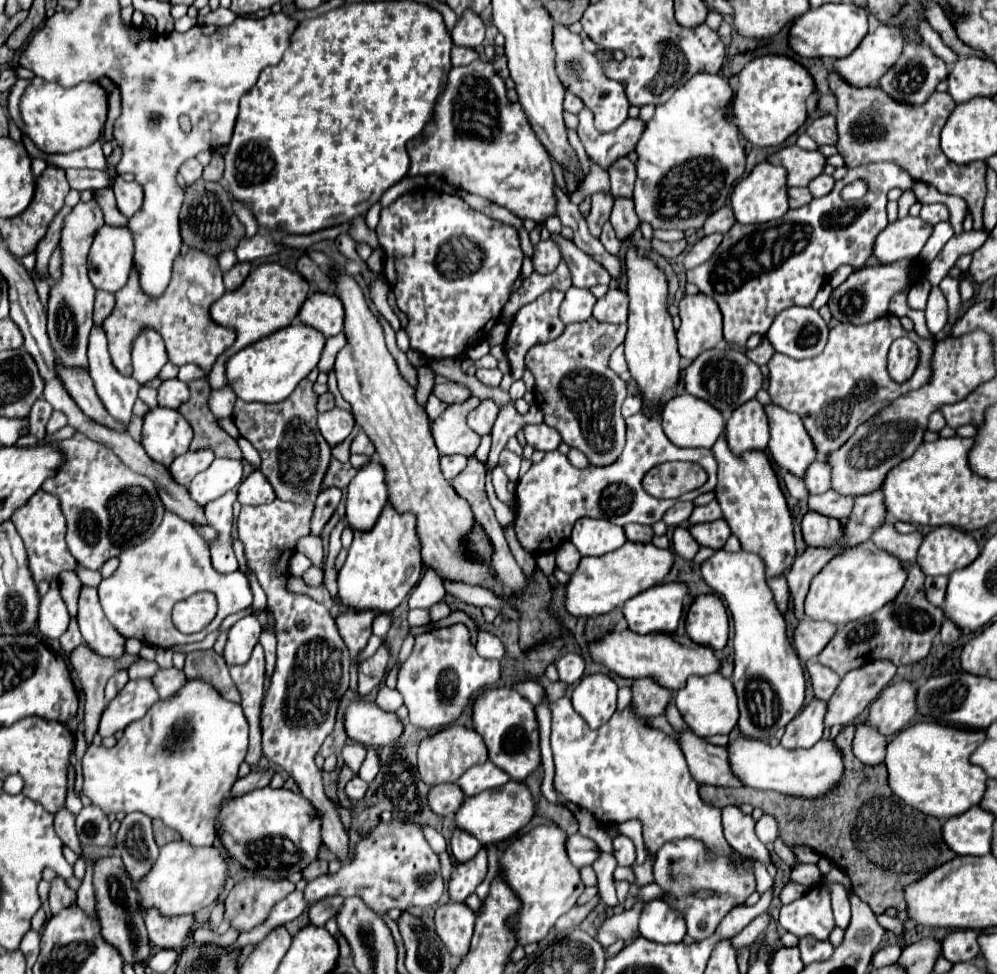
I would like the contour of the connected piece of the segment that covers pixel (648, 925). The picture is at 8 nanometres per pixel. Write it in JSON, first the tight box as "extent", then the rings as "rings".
{"extent":[639,900,685,944],"rings":[[[651,900],[641,918],[639,918],[639,932],[643,938],[659,944],[673,944],[681,942],[685,936],[685,920],[677,916],[667,904],[661,900]]]}

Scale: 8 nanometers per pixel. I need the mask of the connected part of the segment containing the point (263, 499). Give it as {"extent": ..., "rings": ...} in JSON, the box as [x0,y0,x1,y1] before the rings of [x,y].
{"extent":[237,470,275,506],"rings":[[[253,470],[241,484],[239,484],[239,494],[237,500],[241,504],[251,504],[251,506],[259,506],[259,504],[269,504],[275,500],[275,492],[271,488],[271,484],[267,482],[267,478],[259,472]]]}

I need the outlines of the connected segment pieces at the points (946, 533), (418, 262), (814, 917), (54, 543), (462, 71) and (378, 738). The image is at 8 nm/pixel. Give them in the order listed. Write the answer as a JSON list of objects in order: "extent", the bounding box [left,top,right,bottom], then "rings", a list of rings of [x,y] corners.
[{"extent":[917,526,979,576],"rings":[[[941,526],[931,530],[917,550],[917,564],[925,576],[943,576],[965,568],[979,554],[971,534]]]},{"extent":[377,190,523,360],"rings":[[[415,190],[399,196],[381,210],[377,238],[385,252],[383,276],[397,298],[399,310],[409,318],[405,332],[411,350],[431,360],[457,358],[475,344],[477,338],[483,340],[499,322],[501,310],[509,298],[509,288],[521,272],[523,250],[515,226],[469,208],[459,196],[443,194],[439,190]]]},{"extent":[779,886,835,940],"rings":[[[815,886],[795,902],[782,906],[779,923],[795,936],[811,934],[819,940],[827,940],[835,926],[827,887]]]},{"extent":[11,490,77,582],"rings":[[[39,490],[27,504],[23,504],[21,508],[17,508],[11,516],[11,522],[15,524],[19,536],[25,542],[25,550],[27,550],[27,560],[29,560],[29,572],[33,576],[33,582],[53,582],[59,578],[61,572],[65,570],[75,570],[77,568],[77,560],[73,560],[73,556],[67,550],[65,544],[65,516],[59,508],[59,500],[43,490]]]},{"extent":[407,60,555,222],"rings":[[[475,60],[469,66],[451,68],[445,92],[437,98],[425,136],[407,144],[411,168],[407,176],[437,174],[457,190],[483,196],[519,218],[543,222],[555,214],[553,172],[549,154],[537,136],[519,102],[509,102],[505,82],[489,60]]]},{"extent":[345,702,405,748],"rings":[[[351,702],[345,714],[345,730],[351,740],[363,746],[383,748],[401,738],[405,724],[395,712],[385,712],[375,702]]]}]

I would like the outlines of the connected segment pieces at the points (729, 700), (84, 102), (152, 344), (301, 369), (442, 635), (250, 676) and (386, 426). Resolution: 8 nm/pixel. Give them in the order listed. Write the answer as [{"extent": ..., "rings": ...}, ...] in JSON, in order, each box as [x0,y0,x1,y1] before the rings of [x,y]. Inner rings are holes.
[{"extent":[675,672,739,738],"rings":[[[713,672],[707,676],[691,676],[687,684],[681,690],[677,690],[675,704],[683,720],[689,724],[689,728],[701,738],[715,736],[715,734],[729,734],[739,720],[735,688],[731,680],[723,678],[719,672]]]},{"extent":[7,78,107,154],"rings":[[[41,78],[17,80],[9,90],[7,110],[17,128],[43,152],[65,154],[99,140],[101,128],[107,118],[107,92],[95,82],[81,82],[63,88]]]},{"extent":[131,328,167,384],"rings":[[[145,328],[133,340],[131,356],[133,356],[133,378],[139,384],[153,380],[167,362],[167,350],[159,332]]]},{"extent":[225,320,325,402],"rings":[[[295,320],[289,328],[277,330],[273,336],[267,336],[265,340],[233,354],[225,364],[227,382],[233,386],[237,398],[245,402],[281,402],[317,366],[323,346],[325,336],[321,332]]]},{"extent":[397,624,501,728],"rings":[[[453,624],[447,628],[439,628],[439,630],[431,630],[427,634],[419,634],[415,638],[415,646],[411,656],[407,658],[407,662],[403,662],[401,670],[399,670],[399,678],[397,678],[397,690],[403,694],[405,698],[405,706],[409,708],[409,722],[417,728],[445,728],[449,724],[453,724],[461,712],[469,706],[469,702],[487,688],[493,688],[497,682],[501,680],[501,662],[499,660],[489,660],[489,658],[481,658],[475,650],[475,646],[471,644],[471,634],[469,628],[465,624]]]},{"extent":[229,644,265,766],"rings":[[[257,644],[251,658],[241,664],[229,668],[229,674],[241,694],[241,708],[249,722],[249,750],[245,762],[249,766],[257,766],[261,760],[261,700],[263,700],[263,674],[265,674],[265,656],[263,648]]]},{"extent":[335,270,507,600],"rings":[[[343,270],[337,274],[337,296],[345,306],[345,336],[347,346],[337,354],[335,374],[341,396],[351,404],[355,422],[371,438],[377,450],[377,460],[385,470],[389,488],[389,504],[417,518],[417,538],[421,542],[423,564],[431,566],[441,578],[461,580],[469,584],[487,584],[497,596],[507,600],[501,584],[495,580],[493,568],[467,560],[461,538],[473,526],[469,504],[453,490],[439,468],[439,450],[429,430],[427,412],[415,402],[415,390],[403,380],[391,352],[385,346],[383,328],[377,316],[369,310],[361,288]]]}]

